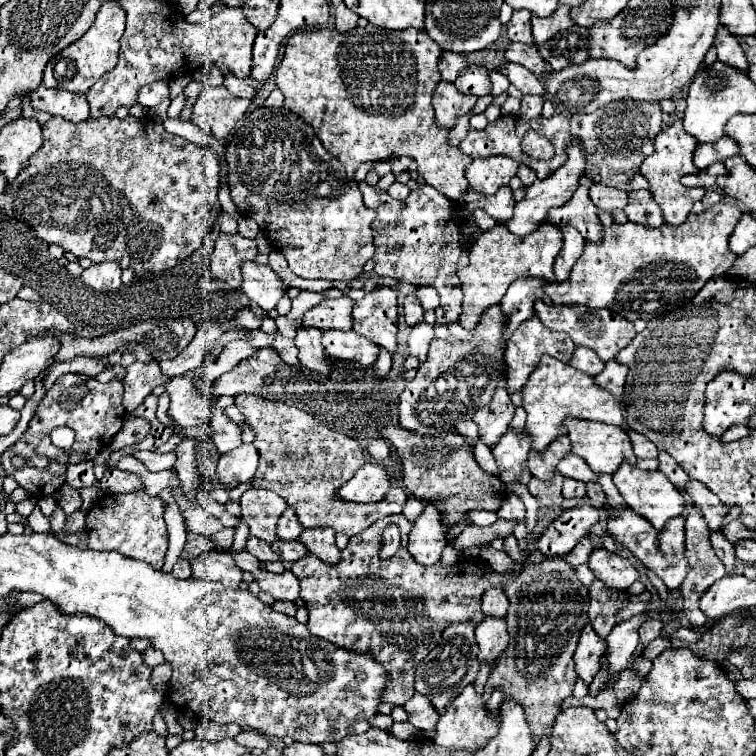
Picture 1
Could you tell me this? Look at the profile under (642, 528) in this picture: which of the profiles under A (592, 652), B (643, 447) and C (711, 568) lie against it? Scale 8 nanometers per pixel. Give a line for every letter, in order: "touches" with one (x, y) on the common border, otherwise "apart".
A: apart
B: apart
C: touches (684, 551)

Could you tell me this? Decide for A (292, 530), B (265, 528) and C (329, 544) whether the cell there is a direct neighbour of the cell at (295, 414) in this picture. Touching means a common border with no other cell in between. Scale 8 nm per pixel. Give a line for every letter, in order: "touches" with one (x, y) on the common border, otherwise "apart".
A: touches (296, 515)
B: touches (272, 491)
C: touches (321, 526)

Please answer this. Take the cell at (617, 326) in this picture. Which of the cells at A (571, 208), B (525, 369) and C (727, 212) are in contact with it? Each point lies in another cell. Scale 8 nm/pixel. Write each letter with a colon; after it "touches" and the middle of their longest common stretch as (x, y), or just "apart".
A: apart
B: touches (554, 330)
C: touches (596, 308)

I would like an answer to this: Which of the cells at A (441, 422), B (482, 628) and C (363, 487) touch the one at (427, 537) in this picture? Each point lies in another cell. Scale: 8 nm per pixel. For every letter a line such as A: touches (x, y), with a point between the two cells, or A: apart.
A: apart
B: apart
C: apart

